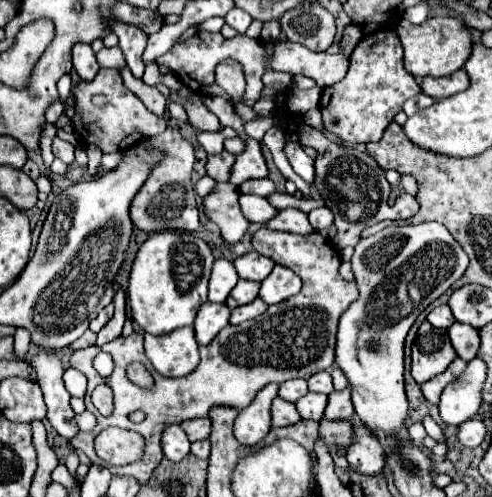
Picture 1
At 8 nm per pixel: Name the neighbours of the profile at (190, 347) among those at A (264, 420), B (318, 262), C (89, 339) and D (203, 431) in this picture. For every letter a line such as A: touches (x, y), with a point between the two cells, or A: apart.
A: apart
B: touches (161, 373)
C: apart
D: apart

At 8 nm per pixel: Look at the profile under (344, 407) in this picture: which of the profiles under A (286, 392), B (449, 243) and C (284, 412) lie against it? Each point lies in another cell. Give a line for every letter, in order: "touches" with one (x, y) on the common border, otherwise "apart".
A: apart
B: touches (352, 402)
C: apart

